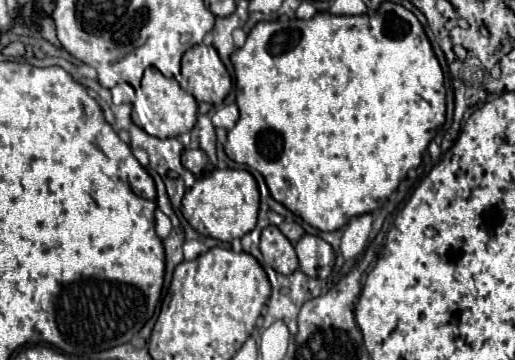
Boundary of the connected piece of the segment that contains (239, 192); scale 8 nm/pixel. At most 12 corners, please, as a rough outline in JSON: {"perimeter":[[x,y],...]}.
{"perimeter":[[216,168],[182,198],[202,236],[254,230],[260,192],[248,170]]}

